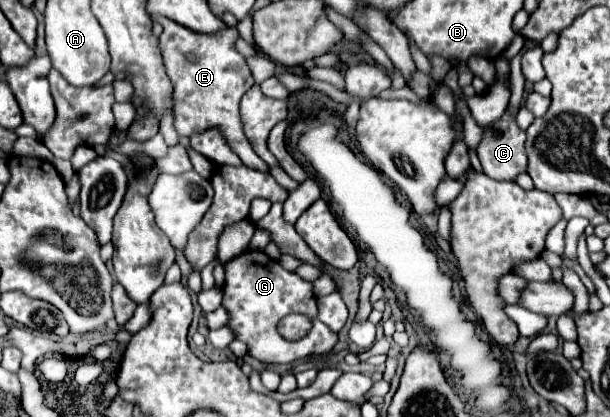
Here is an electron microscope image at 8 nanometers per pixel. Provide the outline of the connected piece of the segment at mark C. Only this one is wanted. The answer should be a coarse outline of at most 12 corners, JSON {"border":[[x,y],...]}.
{"border":[[510,109],[476,149],[486,175],[514,181],[526,171],[526,133]]}

